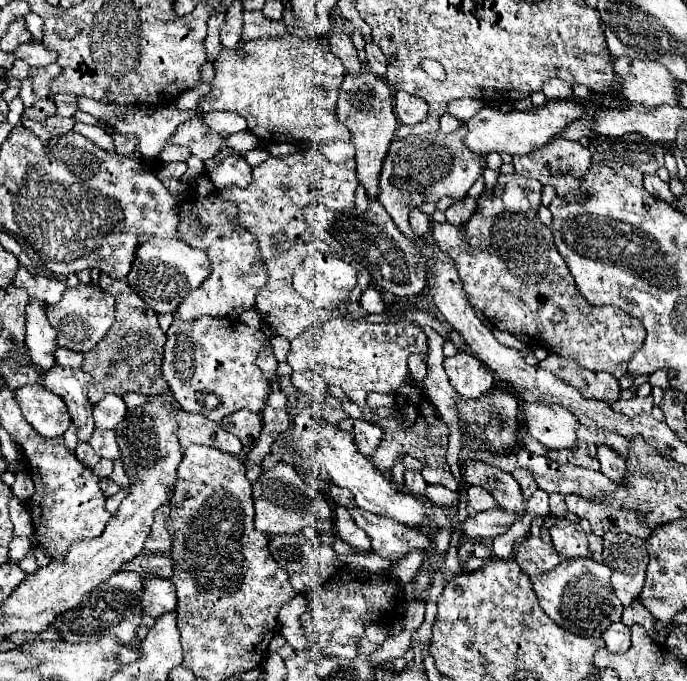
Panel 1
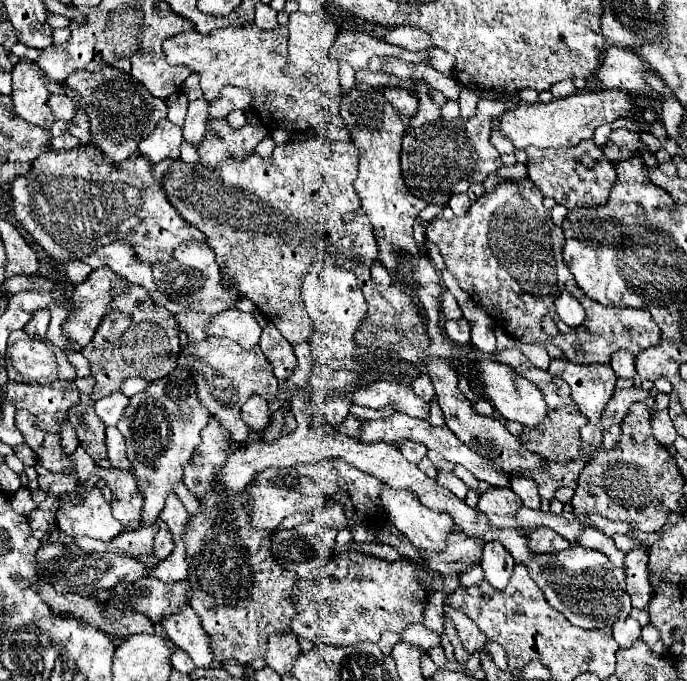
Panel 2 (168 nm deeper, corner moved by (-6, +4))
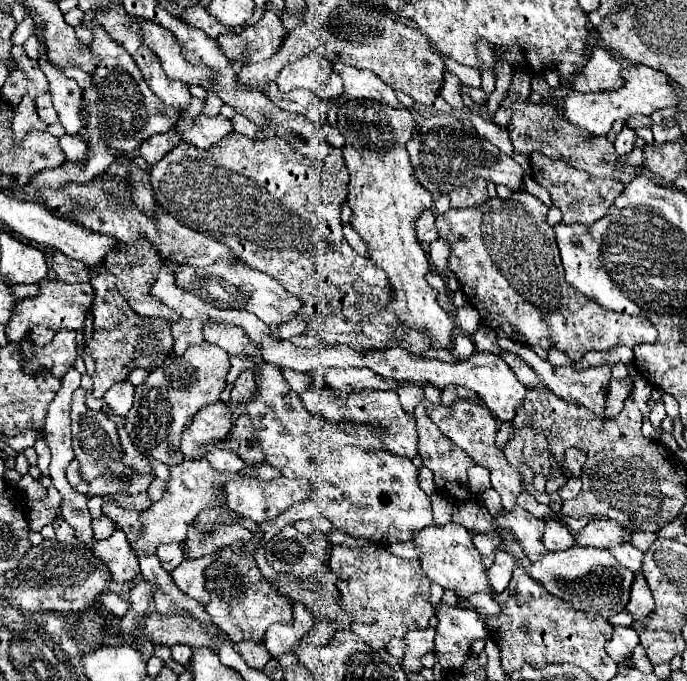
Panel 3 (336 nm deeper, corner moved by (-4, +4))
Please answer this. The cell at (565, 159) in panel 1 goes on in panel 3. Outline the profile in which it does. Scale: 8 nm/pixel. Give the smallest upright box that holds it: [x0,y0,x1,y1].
[530,152,624,224]

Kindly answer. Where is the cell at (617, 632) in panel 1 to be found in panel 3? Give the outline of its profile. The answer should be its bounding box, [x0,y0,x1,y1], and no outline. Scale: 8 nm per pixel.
[606,626,638,664]

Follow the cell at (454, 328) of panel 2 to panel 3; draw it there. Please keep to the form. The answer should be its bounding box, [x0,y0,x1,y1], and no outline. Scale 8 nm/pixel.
[456,304,482,336]

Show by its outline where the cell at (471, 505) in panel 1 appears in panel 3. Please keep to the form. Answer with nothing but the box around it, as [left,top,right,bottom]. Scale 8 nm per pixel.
[494,506,548,560]

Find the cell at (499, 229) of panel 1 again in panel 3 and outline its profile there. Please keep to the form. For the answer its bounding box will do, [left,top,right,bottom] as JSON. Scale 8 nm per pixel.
[436,190,658,360]

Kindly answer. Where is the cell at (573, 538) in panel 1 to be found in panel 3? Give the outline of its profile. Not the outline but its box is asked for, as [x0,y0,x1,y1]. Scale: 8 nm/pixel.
[608,542,644,572]

